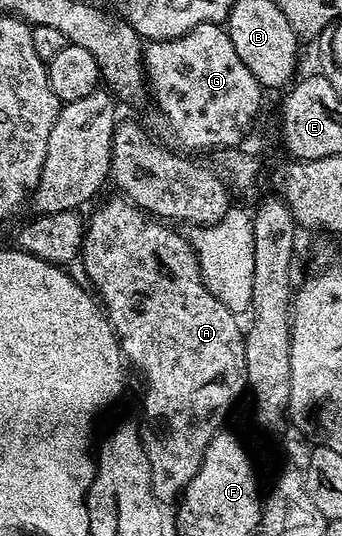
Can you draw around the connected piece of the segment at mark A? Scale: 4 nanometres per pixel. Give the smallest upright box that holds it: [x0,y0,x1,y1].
[80,197,247,505]

